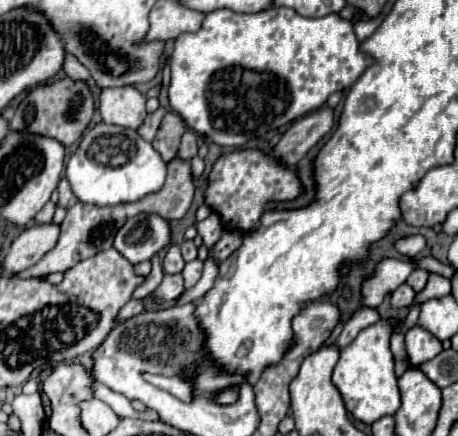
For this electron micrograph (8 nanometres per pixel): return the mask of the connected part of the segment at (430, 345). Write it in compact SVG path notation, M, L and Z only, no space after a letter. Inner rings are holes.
M414 326L406 332L406 352L410 360L432 360L442 352L442 344L428 330Z

